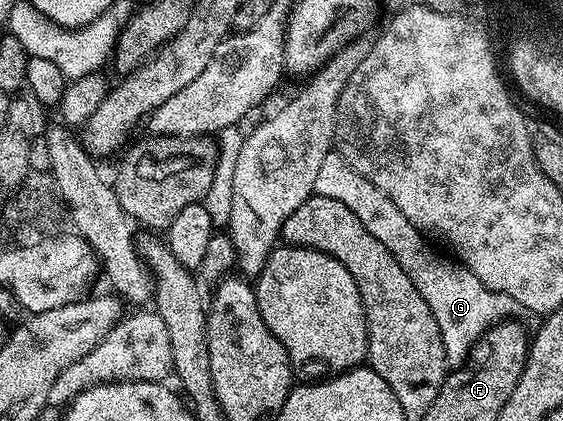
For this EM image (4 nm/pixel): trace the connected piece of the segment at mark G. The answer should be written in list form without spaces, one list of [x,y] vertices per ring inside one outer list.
[[[332,150],[322,159],[314,195],[333,198],[333,202],[341,202],[345,206],[349,206],[349,210],[353,210],[353,214],[357,214],[357,218],[361,218],[361,226],[365,226],[365,230],[369,230],[369,234],[373,234],[373,238],[377,238],[377,242],[381,242],[381,246],[385,246],[385,250],[389,250],[389,254],[393,254],[393,258],[397,258],[401,270],[405,270],[405,274],[409,274],[409,282],[413,282],[413,286],[417,286],[417,294],[421,294],[421,298],[425,298],[429,310],[433,310],[433,318],[437,318],[435,328],[439,331],[439,342],[445,350],[448,369],[454,370],[460,367],[470,356],[471,349],[474,348],[476,342],[493,325],[518,317],[517,314],[520,315],[519,303],[513,298],[509,298],[509,294],[489,290],[489,286],[481,283],[462,264],[453,262],[453,265],[449,266],[445,261],[438,260],[437,257],[429,254],[427,246],[423,242],[424,235],[415,224],[409,222],[409,218],[405,218],[405,214],[401,214],[401,210],[397,210],[397,206],[393,206],[393,202],[385,194],[381,194],[381,190],[377,190],[377,186],[373,186],[373,182],[369,182],[369,178],[357,174],[357,170],[353,170],[353,166],[349,166],[349,162],[345,162],[345,158],[339,151]]]

